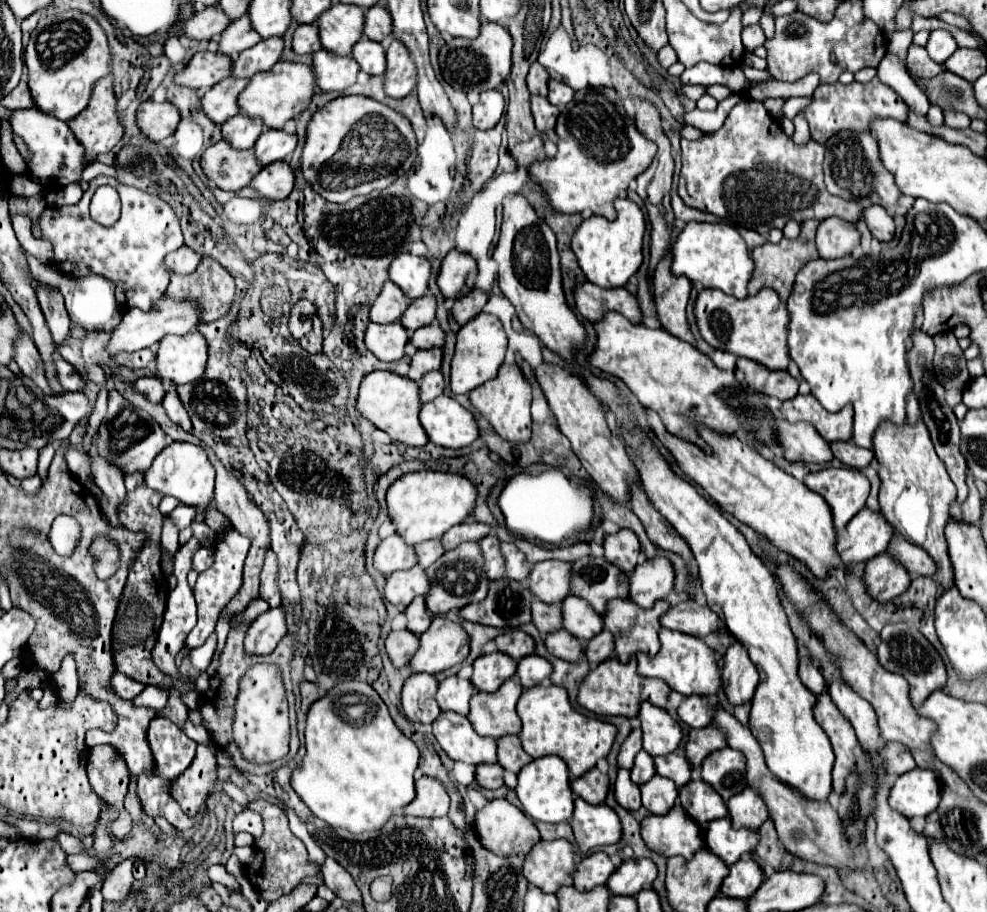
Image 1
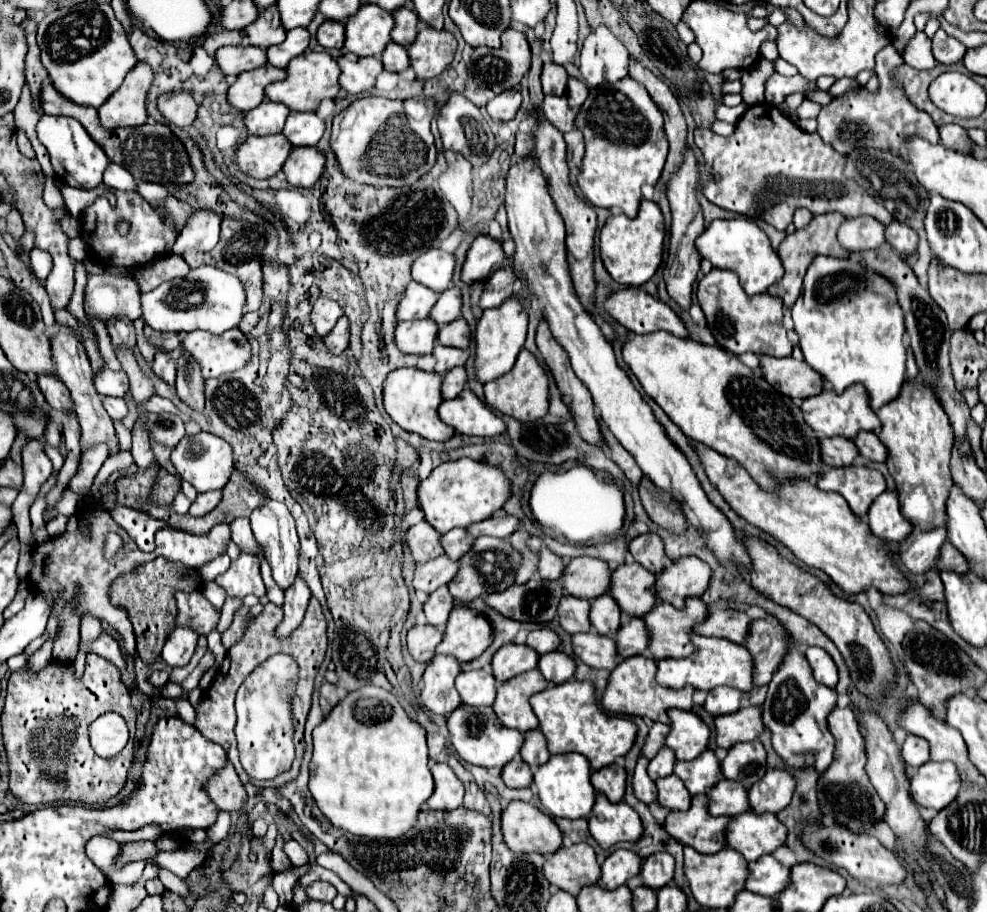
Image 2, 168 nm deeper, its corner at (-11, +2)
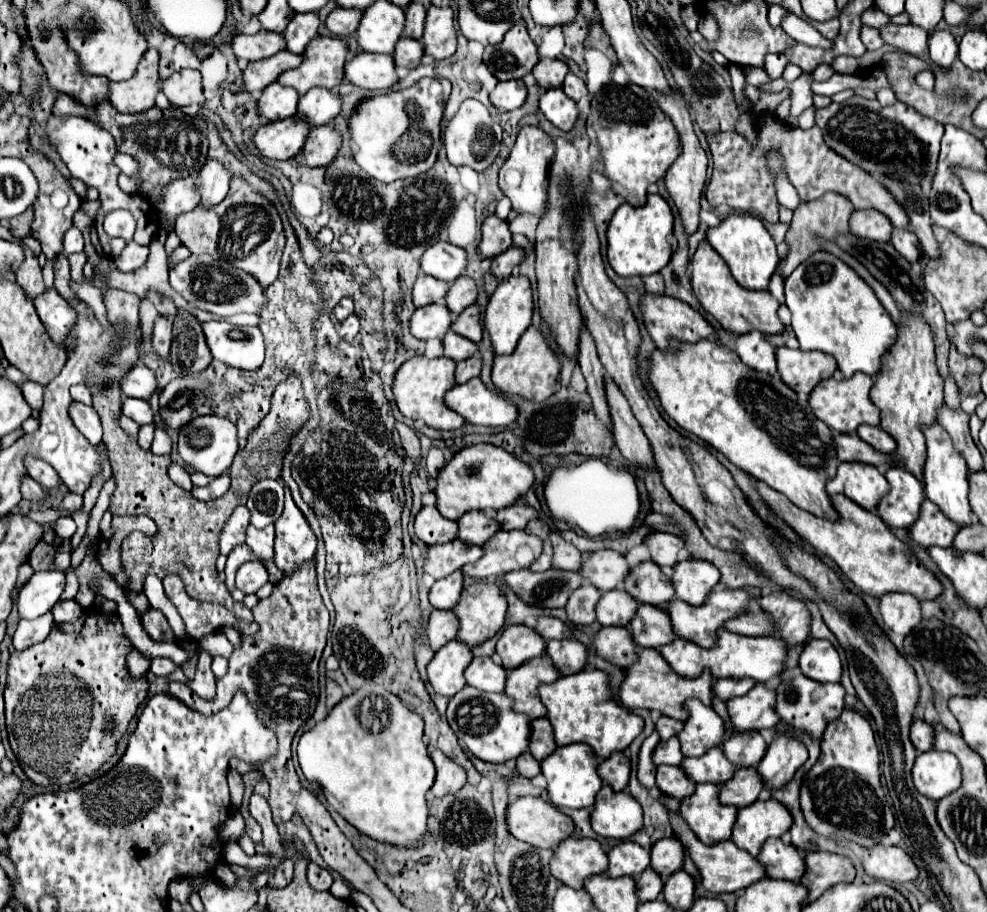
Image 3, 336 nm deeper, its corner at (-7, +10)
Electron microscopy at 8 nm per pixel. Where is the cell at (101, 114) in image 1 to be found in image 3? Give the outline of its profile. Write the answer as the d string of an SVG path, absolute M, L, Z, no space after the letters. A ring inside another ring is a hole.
M148 49L140 61L140 69L128 81L110 83L110 101L122 113L138 113L154 107L158 93L158 51Z

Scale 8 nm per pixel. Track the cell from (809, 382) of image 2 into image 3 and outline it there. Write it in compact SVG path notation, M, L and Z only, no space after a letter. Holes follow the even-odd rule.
M780 347L776 351L778 373L782 381L796 393L810 393L822 379L836 373L836 359L822 351L800 351Z

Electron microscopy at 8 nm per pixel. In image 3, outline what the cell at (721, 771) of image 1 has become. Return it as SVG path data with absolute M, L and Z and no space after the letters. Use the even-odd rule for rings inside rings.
M744 731L726 739L722 749L726 757L738 767L754 767L762 761L766 753L766 741L760 735L760 731Z

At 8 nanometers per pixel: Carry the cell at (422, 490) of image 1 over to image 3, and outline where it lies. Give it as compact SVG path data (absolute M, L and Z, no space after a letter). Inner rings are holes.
M478 443L460 449L450 463L440 471L434 493L438 497L438 509L448 519L458 519L466 511L484 509L498 511L516 503L534 483L534 471L528 463L508 453L504 447Z

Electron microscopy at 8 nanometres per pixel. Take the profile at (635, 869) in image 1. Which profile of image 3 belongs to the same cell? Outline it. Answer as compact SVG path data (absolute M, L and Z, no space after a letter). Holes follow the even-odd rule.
M664 837L654 843L652 847L652 869L660 873L666 881L672 873L676 873L684 863L684 845L676 837Z

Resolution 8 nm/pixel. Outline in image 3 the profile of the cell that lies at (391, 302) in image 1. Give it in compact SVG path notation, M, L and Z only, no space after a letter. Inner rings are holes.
M420 273L420 277L414 283L414 291L412 291L414 305L424 307L430 303L440 303L440 301L444 301L448 289L450 289L450 283Z

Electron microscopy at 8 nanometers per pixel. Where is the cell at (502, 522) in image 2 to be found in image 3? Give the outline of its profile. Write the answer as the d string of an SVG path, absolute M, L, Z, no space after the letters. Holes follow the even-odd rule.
M514 503L510 507L504 507L502 511L494 513L496 519L500 519L504 529L524 529L528 525L528 521L538 517L538 511L530 505L522 505L522 503Z

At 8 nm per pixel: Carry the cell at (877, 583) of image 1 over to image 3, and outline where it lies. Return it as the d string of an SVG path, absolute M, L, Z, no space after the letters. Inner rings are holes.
M926 499L922 503L920 519L910 527L910 537L914 543L918 543L922 547L930 547L930 545L950 547L958 531L960 531L960 525L950 521L938 509L938 505L934 505L932 501Z

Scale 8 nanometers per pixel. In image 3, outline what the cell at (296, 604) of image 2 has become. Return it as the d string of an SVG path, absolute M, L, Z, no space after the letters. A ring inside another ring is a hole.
M290 489L286 491L284 511L278 517L276 525L276 545L274 545L274 561L284 571L290 573L298 563L314 557L316 551L316 535L308 525L302 511L296 507Z

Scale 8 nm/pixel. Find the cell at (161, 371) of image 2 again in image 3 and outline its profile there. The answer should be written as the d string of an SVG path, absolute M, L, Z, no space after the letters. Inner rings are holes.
M158 315L158 319L154 321L154 337L152 337L154 351L160 357L168 357L170 343L172 343L172 321L162 317L162 315Z

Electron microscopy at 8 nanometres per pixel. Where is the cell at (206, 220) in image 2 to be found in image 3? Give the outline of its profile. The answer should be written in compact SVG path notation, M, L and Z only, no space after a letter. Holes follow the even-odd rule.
M208 159L204 169L198 175L198 189L202 195L202 205L220 203L230 189L232 173L216 159Z

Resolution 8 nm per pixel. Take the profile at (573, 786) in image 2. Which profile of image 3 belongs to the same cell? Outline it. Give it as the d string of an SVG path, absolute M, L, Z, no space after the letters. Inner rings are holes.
M572 743L558 747L552 755L542 761L542 773L548 781L548 797L556 807L582 809L592 807L596 801L596 793L602 787L602 779L598 775L598 757L586 743Z

